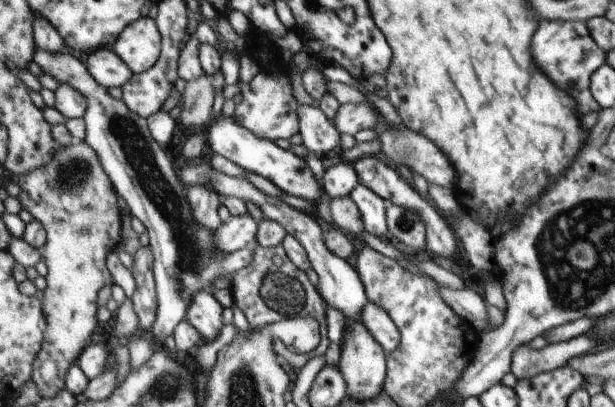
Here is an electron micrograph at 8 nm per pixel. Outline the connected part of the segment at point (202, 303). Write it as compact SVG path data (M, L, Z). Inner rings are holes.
M199 292L190 306L188 319L199 329L206 341L214 341L226 326L223 310L225 307L213 294Z

